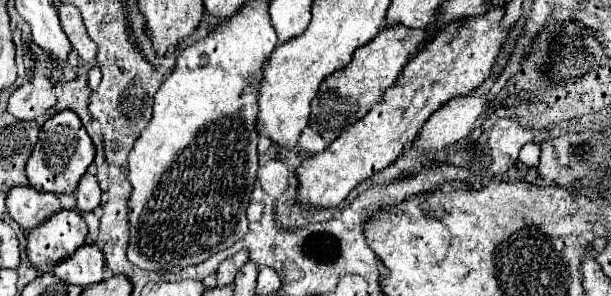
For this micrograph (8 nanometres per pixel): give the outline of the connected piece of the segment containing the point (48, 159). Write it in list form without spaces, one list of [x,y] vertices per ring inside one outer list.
[[[71,110],[57,112],[43,124],[43,128],[39,132],[39,142],[35,144],[35,148],[27,160],[25,170],[27,170],[29,184],[35,190],[43,190],[43,192],[73,194],[77,190],[79,178],[85,174],[85,170],[93,162],[93,158],[95,158],[95,146],[93,146],[89,134],[85,132],[79,116]]]

